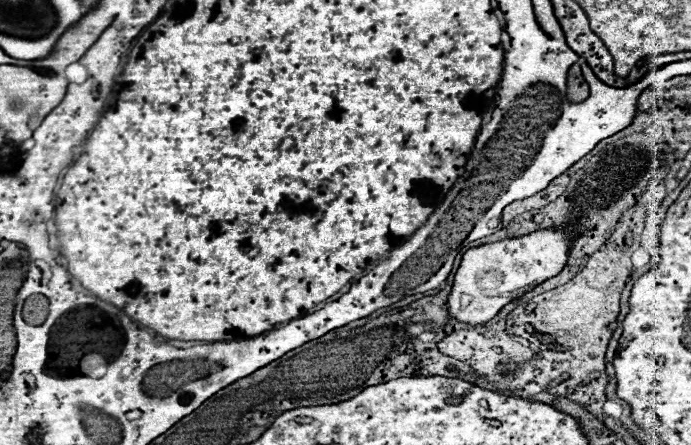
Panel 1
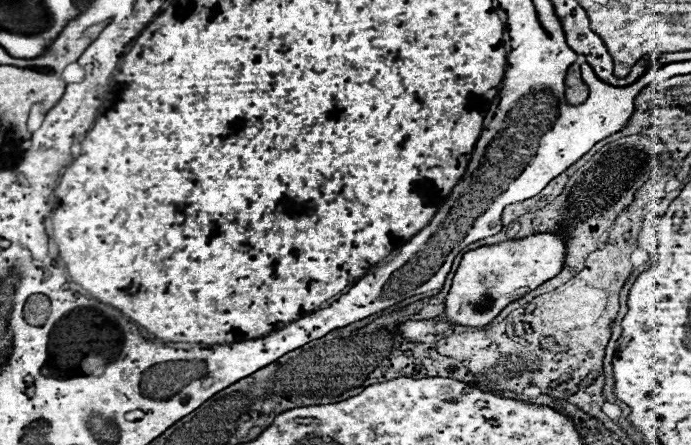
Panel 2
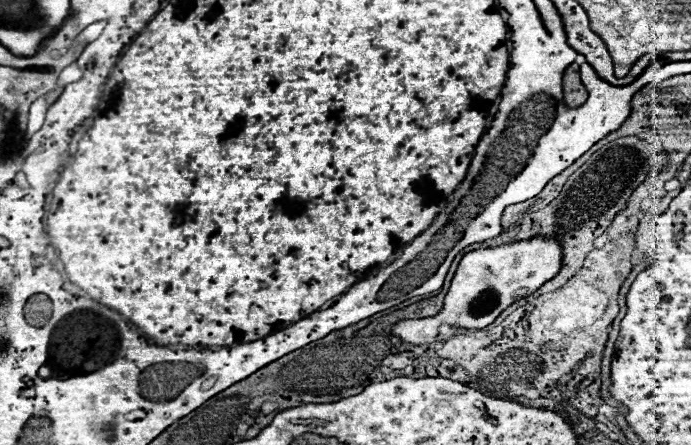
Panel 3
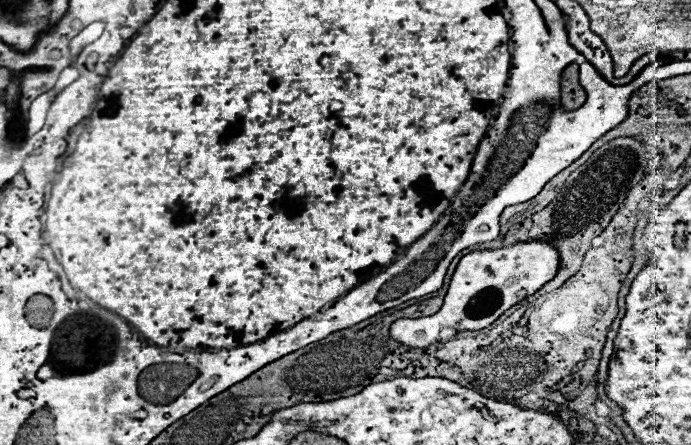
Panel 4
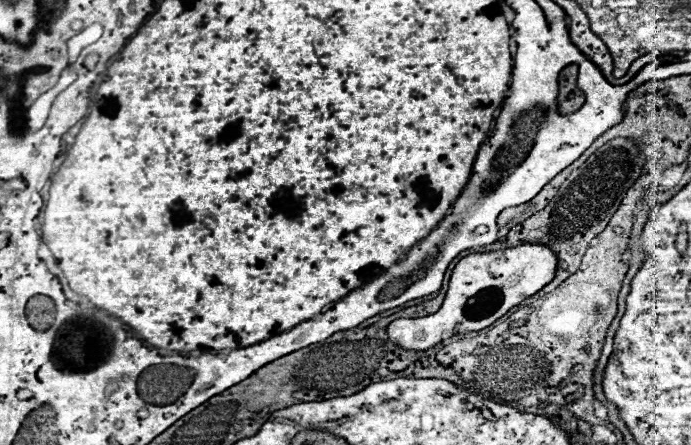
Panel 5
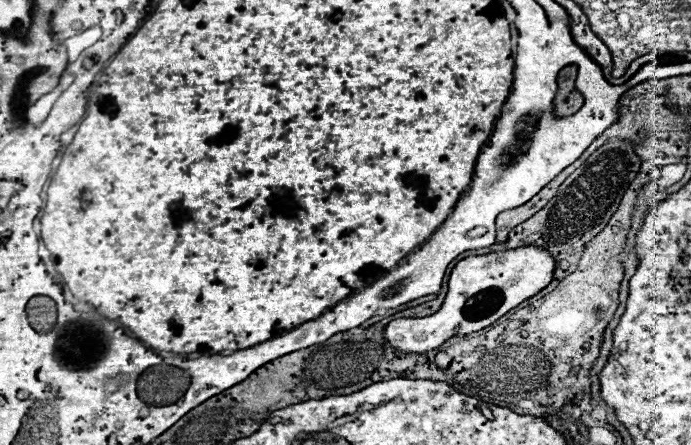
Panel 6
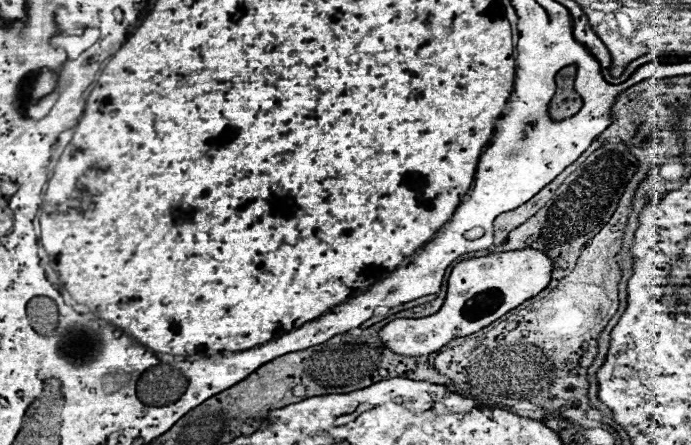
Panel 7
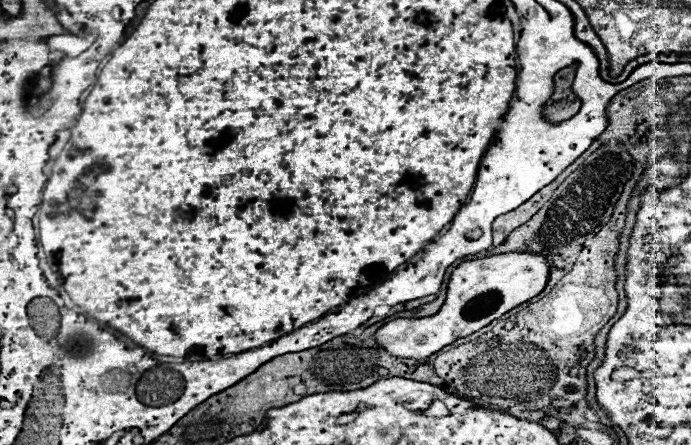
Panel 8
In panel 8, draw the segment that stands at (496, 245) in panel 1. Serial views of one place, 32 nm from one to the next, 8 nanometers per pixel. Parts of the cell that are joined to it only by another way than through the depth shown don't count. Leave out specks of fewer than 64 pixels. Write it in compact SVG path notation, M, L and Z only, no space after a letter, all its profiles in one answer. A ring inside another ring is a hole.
M506 252L466 260L454 268L448 282L446 302L442 304L440 312L420 320L418 318L392 320L376 332L376 340L384 350L388 350L394 356L414 360L428 358L432 352L442 350L456 338L464 338L468 334L478 332L480 328L488 326L502 314L540 294L548 284L548 276L550 264L538 252Z

